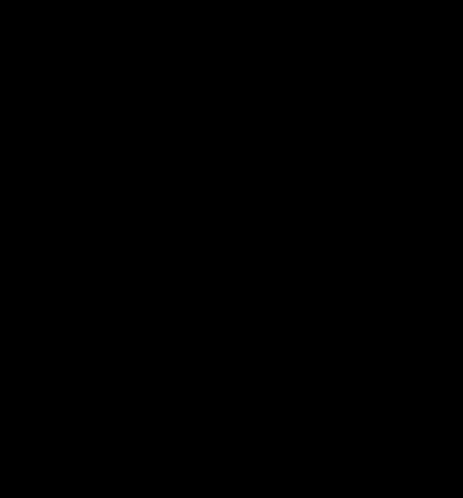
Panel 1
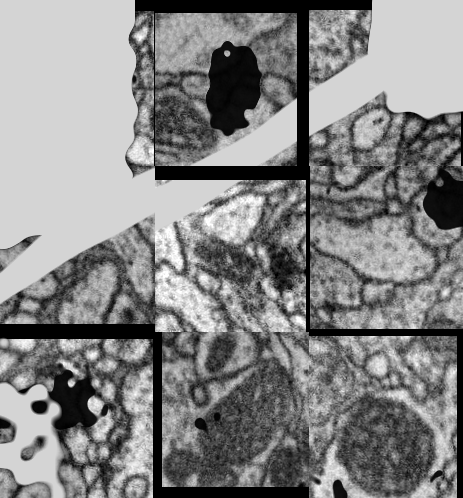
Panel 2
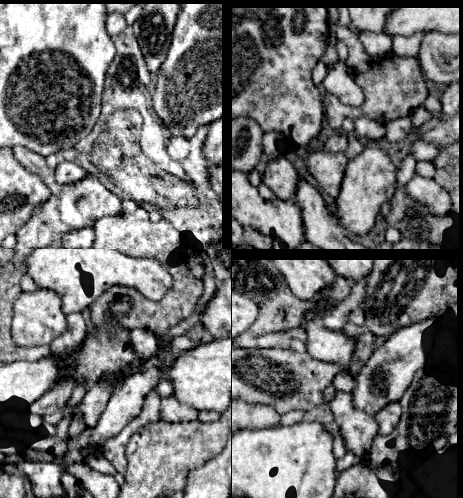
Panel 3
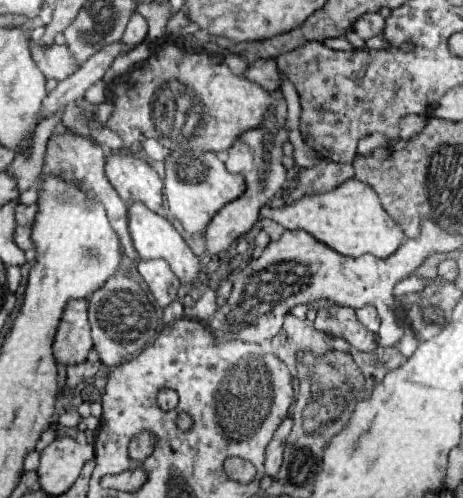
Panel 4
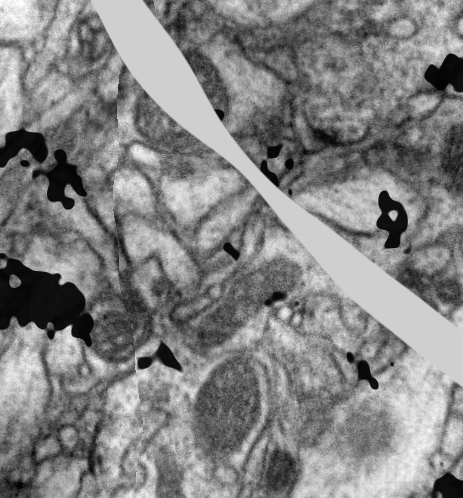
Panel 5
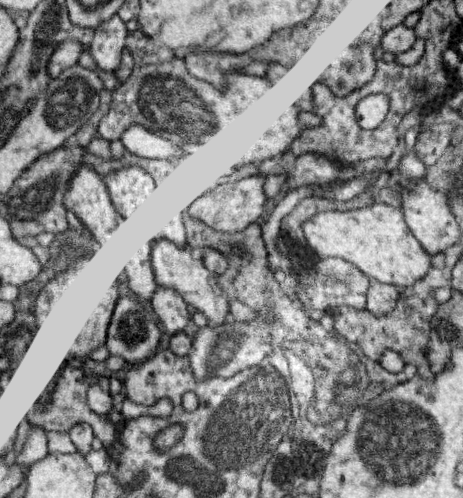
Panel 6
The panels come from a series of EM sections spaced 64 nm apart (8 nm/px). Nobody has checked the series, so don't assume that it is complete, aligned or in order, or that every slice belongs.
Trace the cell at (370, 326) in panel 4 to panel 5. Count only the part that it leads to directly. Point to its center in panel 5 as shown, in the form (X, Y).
(356, 317)

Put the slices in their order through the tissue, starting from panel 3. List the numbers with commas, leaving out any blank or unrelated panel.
3, 2, 6, 5, 4

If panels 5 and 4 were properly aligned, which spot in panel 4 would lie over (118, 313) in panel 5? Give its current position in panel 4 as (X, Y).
(130, 292)

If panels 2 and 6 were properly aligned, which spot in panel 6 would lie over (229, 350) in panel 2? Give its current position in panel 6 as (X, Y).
(224, 359)

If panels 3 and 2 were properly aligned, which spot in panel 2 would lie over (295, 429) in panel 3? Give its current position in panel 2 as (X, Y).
(167, 74)

